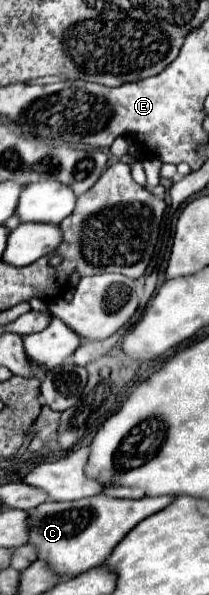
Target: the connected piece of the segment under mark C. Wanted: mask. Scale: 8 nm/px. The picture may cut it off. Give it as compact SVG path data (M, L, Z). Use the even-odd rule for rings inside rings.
M89 496L75 502L45 502L31 510L29 514L29 542L37 550L37 558L47 562L47 566L59 576L59 578L73 578L77 574L83 574L91 568L97 568L103 564L103 560L109 556L109 552L117 546L117 542L143 518L163 510L173 498L141 498L141 500L117 500L109 496Z

